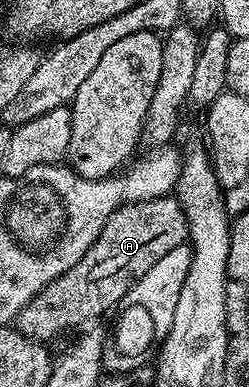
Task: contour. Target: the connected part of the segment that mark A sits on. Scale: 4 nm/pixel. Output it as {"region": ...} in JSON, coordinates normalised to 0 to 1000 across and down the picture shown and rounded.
{"region":[[[671,504],[606,519],[550,519],[526,530],[486,530],[434,566],[418,597],[402,597],[386,628],[369,628],[369,638],[345,651],[337,669],[321,669],[321,680],[305,680],[305,690],[289,690],[209,731],[193,731],[193,742],[177,742],[177,752],[145,760],[72,806],[64,848],[96,866],[124,871],[133,881],[201,886],[201,879],[257,850],[273,850],[289,840],[329,840],[341,829],[361,829],[373,819],[434,806],[442,796],[454,801],[486,780],[498,760],[554,729],[562,711],[578,711],[578,700],[602,698],[655,659],[675,659],[675,649],[691,649],[691,638],[735,630],[751,612],[755,576],[711,506]]]}

